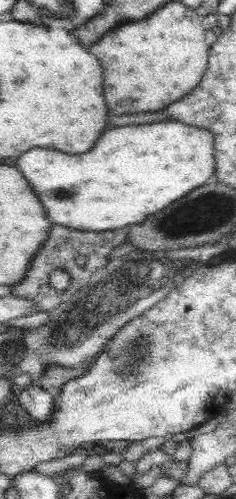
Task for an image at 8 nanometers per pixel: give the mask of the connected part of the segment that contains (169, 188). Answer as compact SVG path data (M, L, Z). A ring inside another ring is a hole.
M163 120L145 125L129 125L105 131L95 147L81 155L65 155L53 149L31 149L17 159L17 167L41 200L47 217L82 232L113 231L145 221L149 215L165 209L185 193L201 187L215 174L213 132L180 121Z

